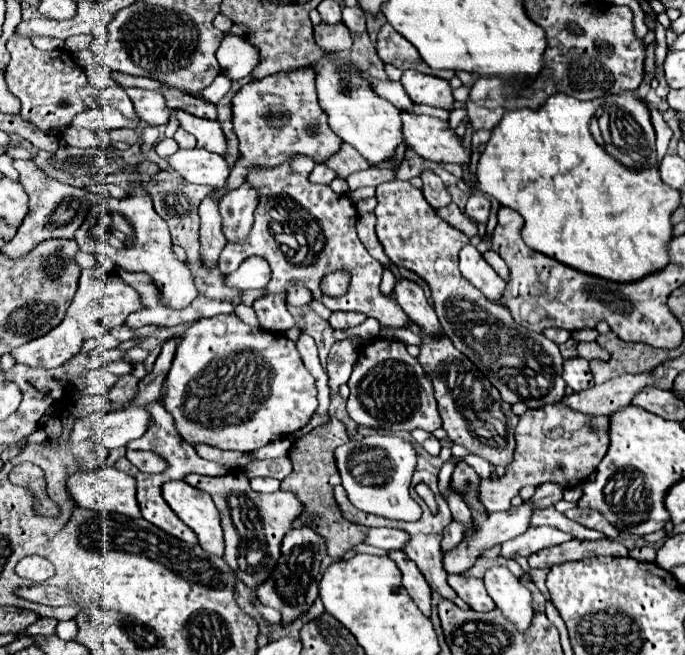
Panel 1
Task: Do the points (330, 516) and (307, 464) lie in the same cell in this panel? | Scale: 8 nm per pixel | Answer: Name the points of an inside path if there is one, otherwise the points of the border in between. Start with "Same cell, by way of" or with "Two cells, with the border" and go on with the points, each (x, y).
Same cell, by way of (316, 492)

